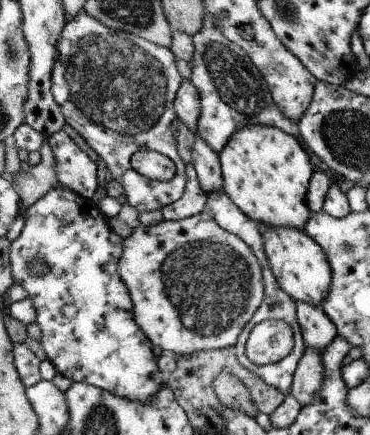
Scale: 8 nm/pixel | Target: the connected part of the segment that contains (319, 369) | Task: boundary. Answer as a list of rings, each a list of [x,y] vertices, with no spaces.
[[[306,347],[297,366],[291,391],[301,408],[317,401],[327,377],[328,369],[324,365],[323,353],[317,351],[317,347]]]

